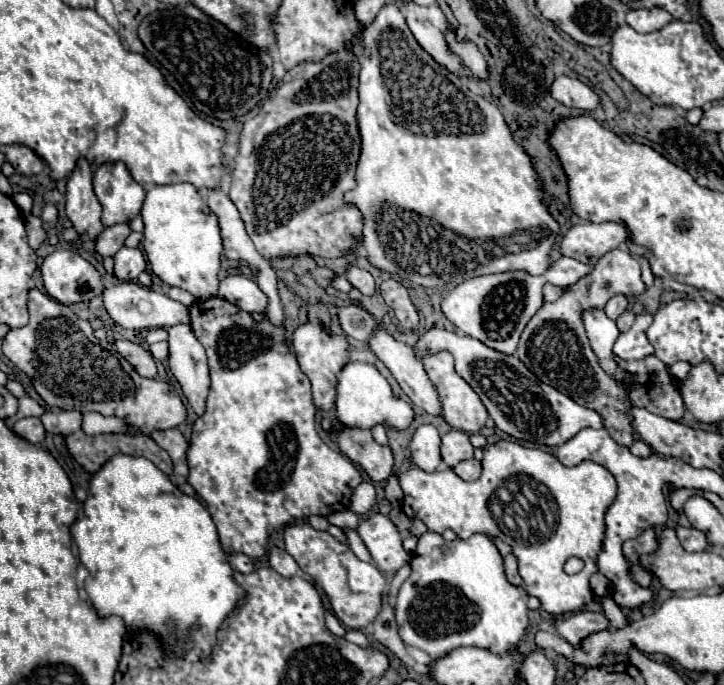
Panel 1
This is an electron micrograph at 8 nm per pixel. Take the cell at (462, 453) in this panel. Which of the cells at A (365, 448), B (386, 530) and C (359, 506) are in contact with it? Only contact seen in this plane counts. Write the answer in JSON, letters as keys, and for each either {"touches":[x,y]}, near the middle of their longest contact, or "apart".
{"A":"apart","B":"apart","C":"apart"}

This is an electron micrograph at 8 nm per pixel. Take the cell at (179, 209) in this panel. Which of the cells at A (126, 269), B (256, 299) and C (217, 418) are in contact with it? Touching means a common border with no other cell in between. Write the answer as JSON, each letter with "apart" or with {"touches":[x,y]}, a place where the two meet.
{"A":{"touches":[144,254]},"B":{"touches":[218,284]},"C":{"touches":[207,297]}}

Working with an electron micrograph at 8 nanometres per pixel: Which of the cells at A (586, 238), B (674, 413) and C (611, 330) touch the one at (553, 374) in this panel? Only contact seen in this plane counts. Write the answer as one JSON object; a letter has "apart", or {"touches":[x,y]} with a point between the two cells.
{"A":{"touches":[608,252]},"B":{"touches":[628,396]},"C":{"touches":[593,349]}}

